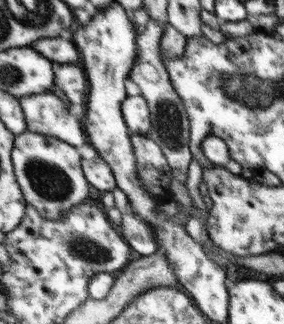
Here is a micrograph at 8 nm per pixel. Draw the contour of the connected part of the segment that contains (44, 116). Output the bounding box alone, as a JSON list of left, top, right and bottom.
[20,91,89,148]

